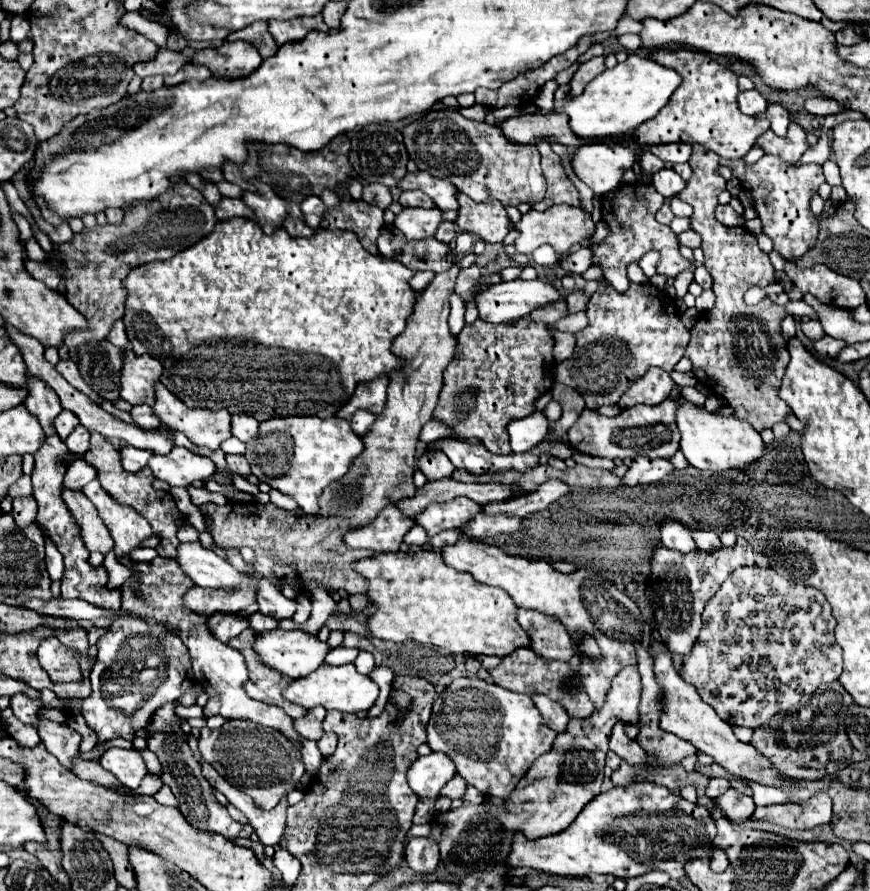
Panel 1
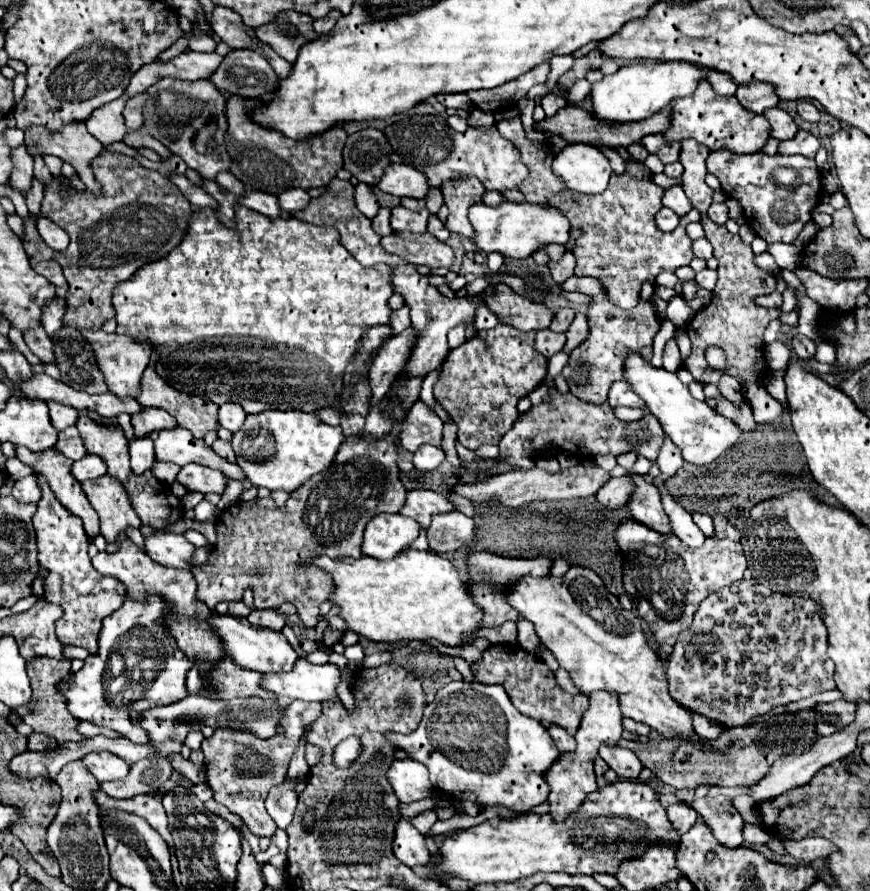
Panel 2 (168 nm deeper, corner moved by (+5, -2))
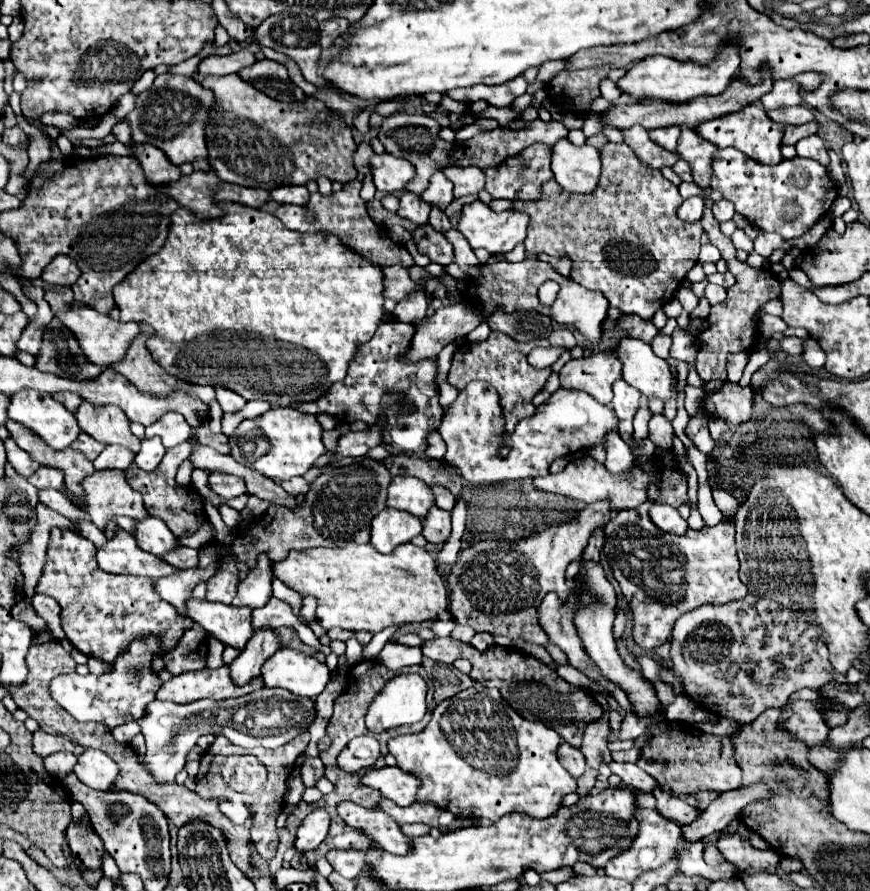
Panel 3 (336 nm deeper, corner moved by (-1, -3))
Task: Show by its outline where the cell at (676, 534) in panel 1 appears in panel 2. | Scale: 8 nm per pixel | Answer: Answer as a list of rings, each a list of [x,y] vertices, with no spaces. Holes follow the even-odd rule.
[[[633,476],[633,492],[631,492],[631,502],[629,502],[631,516],[645,526],[669,534],[669,520],[665,520],[665,512],[661,508],[661,496],[657,494],[657,488],[645,480],[643,476]]]

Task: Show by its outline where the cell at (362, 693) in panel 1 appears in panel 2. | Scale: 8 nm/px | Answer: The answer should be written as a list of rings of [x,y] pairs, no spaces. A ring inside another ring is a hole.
[[[297,658],[297,664],[289,672],[261,674],[265,690],[277,698],[325,702],[337,696],[335,686],[339,684],[339,668],[335,664],[313,664],[307,658]]]

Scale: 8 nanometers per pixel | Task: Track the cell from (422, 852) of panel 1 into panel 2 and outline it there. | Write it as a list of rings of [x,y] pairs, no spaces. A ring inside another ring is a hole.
[[[401,818],[395,826],[393,854],[409,868],[425,866],[431,860],[431,852],[427,850],[425,836],[419,834],[407,818]]]

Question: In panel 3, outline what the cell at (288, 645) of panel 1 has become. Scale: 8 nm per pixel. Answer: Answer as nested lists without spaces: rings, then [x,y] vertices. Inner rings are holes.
[[[187,601],[187,615],[197,621],[209,635],[219,639],[223,645],[243,651],[255,629],[251,625],[252,609],[231,607],[225,603],[211,601]]]

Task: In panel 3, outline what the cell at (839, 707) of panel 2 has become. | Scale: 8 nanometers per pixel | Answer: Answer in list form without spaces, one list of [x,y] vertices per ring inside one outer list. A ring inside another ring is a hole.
[[[795,701],[783,709],[781,721],[789,733],[803,739],[809,747],[825,743],[831,733],[817,701]]]

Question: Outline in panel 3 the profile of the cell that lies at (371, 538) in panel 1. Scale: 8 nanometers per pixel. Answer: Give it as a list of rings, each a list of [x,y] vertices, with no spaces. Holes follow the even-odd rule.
[[[383,509],[371,521],[371,545],[379,553],[391,553],[395,547],[411,541],[423,529],[419,517],[397,509]]]

